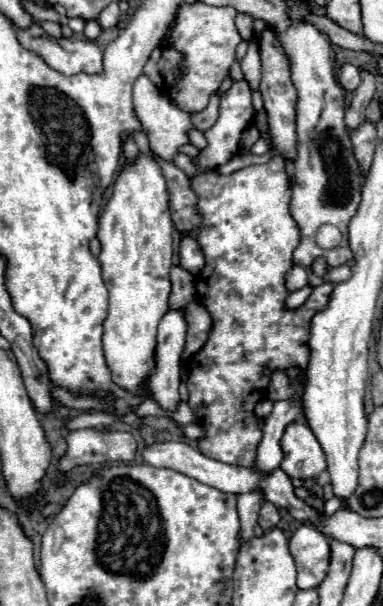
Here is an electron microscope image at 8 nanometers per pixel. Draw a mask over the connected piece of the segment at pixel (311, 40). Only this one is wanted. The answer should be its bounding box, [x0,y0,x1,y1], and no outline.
[284,24,364,266]

